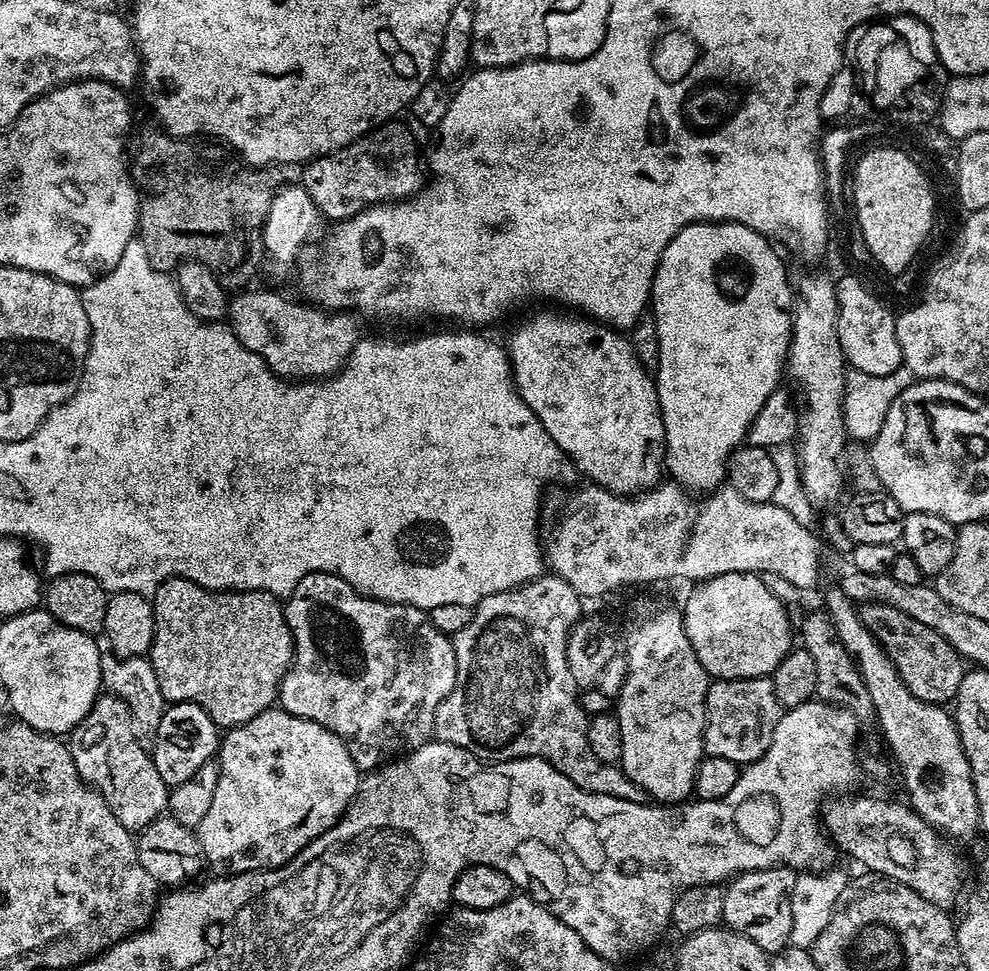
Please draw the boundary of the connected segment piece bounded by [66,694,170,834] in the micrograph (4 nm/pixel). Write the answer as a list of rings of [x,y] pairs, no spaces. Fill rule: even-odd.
[[[101,694],[85,720],[72,729],[66,743],[84,783],[104,799],[114,818],[118,818],[128,832],[139,834],[150,822],[165,815],[170,785],[162,782],[162,774],[158,774],[149,749],[140,745],[142,740],[131,718],[122,698]]]

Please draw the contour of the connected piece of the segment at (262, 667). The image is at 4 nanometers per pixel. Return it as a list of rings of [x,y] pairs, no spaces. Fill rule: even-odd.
[[[181,576],[170,578],[158,586],[156,595],[151,597],[152,613],[156,629],[152,639],[152,651],[150,659],[154,666],[154,674],[158,678],[158,690],[162,690],[162,698],[165,702],[173,704],[197,704],[216,723],[217,729],[227,730],[237,728],[250,718],[262,714],[267,708],[273,707],[277,703],[280,694],[280,683],[288,672],[288,667],[292,664],[292,631],[284,617],[283,603],[277,597],[271,596],[269,592],[214,592],[211,588],[203,588],[194,582],[190,582]]]

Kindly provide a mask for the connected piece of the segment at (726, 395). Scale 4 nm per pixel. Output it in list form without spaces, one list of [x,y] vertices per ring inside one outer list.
[[[705,222],[691,224],[674,237],[666,246],[660,264],[656,268],[656,276],[652,279],[650,312],[657,326],[657,342],[660,347],[660,361],[654,371],[660,413],[664,423],[664,454],[666,472],[675,483],[689,493],[711,494],[721,487],[726,480],[728,459],[737,448],[745,443],[750,422],[758,418],[758,410],[766,403],[773,392],[781,387],[780,375],[786,372],[788,359],[788,343],[792,341],[792,309],[794,307],[794,288],[788,284],[788,272],[780,261],[780,256],[771,248],[769,237],[762,236],[753,228],[731,222]]]

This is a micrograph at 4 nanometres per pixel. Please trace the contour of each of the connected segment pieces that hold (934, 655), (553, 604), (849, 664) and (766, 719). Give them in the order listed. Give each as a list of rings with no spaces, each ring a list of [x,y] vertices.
[[[861,604],[858,611],[866,630],[870,630],[870,634],[874,634],[874,638],[884,647],[906,690],[910,690],[914,698],[941,706],[951,705],[955,701],[958,686],[962,686],[966,664],[954,646],[942,638],[942,634],[930,630],[930,626],[922,626],[922,622],[910,618],[910,614],[894,610],[894,606]]]
[[[545,574],[536,580],[531,580],[528,584],[521,584],[518,588],[490,594],[485,600],[481,600],[479,604],[475,605],[472,608],[470,622],[466,622],[466,626],[462,626],[462,630],[456,633],[452,640],[456,655],[456,681],[454,682],[454,690],[450,690],[450,694],[442,702],[442,706],[438,706],[434,736],[439,743],[458,746],[475,756],[476,759],[485,762],[524,760],[528,756],[537,756],[539,760],[547,760],[548,763],[553,764],[562,774],[566,774],[566,778],[570,778],[570,782],[574,782],[574,786],[578,786],[582,790],[643,804],[646,800],[644,792],[624,773],[623,768],[594,758],[594,753],[590,750],[590,742],[586,742],[586,730],[590,717],[588,713],[582,710],[578,689],[574,682],[574,674],[570,674],[570,662],[566,662],[566,642],[570,630],[578,623],[582,615],[580,604],[582,604],[582,598],[574,590],[574,586],[570,586],[570,582],[566,582],[562,577],[555,574]]]
[[[827,611],[812,612],[804,620],[804,625],[799,625],[798,632],[804,635],[802,647],[814,658],[814,667],[818,673],[818,686],[815,699],[823,700],[825,704],[831,704],[837,708],[844,708],[858,722],[875,721],[876,711],[870,702],[870,694],[866,690],[866,682],[862,682],[862,674],[858,666],[852,661],[852,655],[842,646],[838,634],[834,630],[832,620]]]
[[[769,677],[713,679],[704,703],[704,751],[714,758],[730,758],[735,764],[750,765],[766,754],[781,715],[782,709],[778,698],[774,698],[774,686]]]

